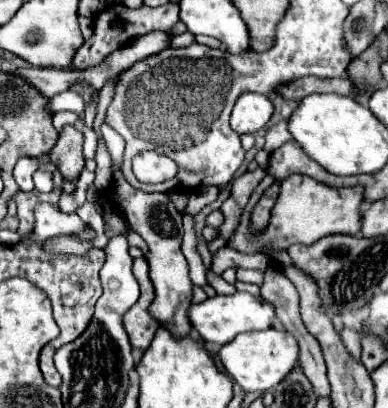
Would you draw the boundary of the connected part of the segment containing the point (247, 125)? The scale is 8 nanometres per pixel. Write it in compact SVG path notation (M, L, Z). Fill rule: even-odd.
M244 93L232 111L230 125L238 135L260 131L272 117L274 105L262 93Z

